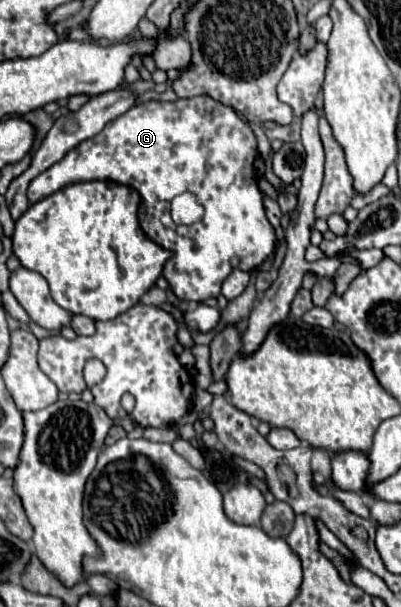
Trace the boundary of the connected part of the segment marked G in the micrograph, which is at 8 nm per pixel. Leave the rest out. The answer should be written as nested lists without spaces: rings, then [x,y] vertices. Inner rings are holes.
[[[194,96],[194,98],[176,98],[174,102],[156,102],[156,100],[150,100],[150,102],[142,102],[142,104],[136,104],[132,106],[128,112],[124,112],[122,116],[118,116],[116,120],[108,122],[104,126],[104,130],[100,134],[96,134],[94,138],[90,140],[84,140],[80,142],[74,150],[70,150],[60,162],[56,162],[54,166],[50,166],[50,170],[44,170],[42,174],[38,174],[34,178],[34,184],[30,182],[28,186],[28,200],[34,204],[58,190],[62,190],[64,186],[68,184],[76,184],[76,182],[92,182],[92,180],[114,180],[118,184],[124,184],[124,186],[132,186],[140,192],[142,196],[142,206],[140,206],[140,226],[142,230],[148,234],[150,240],[154,240],[158,246],[162,246],[164,250],[172,252],[172,256],[166,260],[164,264],[164,278],[170,282],[170,288],[174,290],[174,294],[180,298],[180,300],[194,300],[194,302],[202,302],[202,300],[210,300],[210,298],[216,298],[220,294],[220,286],[224,282],[224,278],[234,270],[234,268],[240,268],[244,272],[250,272],[252,268],[260,266],[264,260],[268,260],[274,250],[276,250],[276,234],[274,234],[274,228],[270,226],[266,214],[264,214],[264,206],[262,206],[262,194],[258,190],[258,176],[254,172],[254,160],[258,156],[258,148],[256,148],[256,136],[254,132],[250,130],[248,122],[230,106],[224,106],[216,100],[212,100],[210,96]],[[184,192],[192,192],[196,196],[196,200],[204,206],[204,216],[200,222],[194,222],[192,226],[184,226],[184,224],[174,224],[172,216],[170,216],[170,202],[172,198],[184,194]]]

